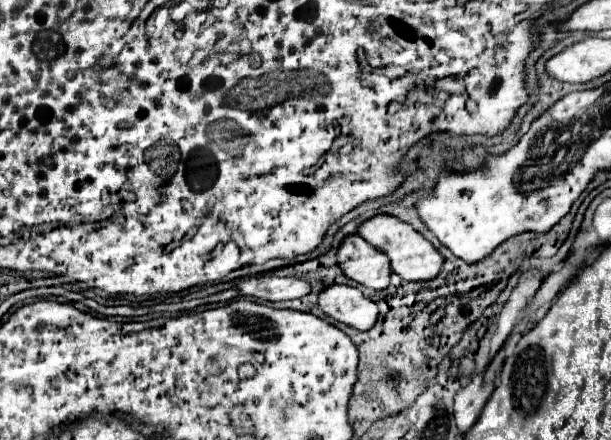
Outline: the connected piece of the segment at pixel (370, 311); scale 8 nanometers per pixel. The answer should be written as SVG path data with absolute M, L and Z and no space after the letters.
M328 286L318 296L320 308L334 320L356 330L370 330L378 320L378 306L352 286Z

